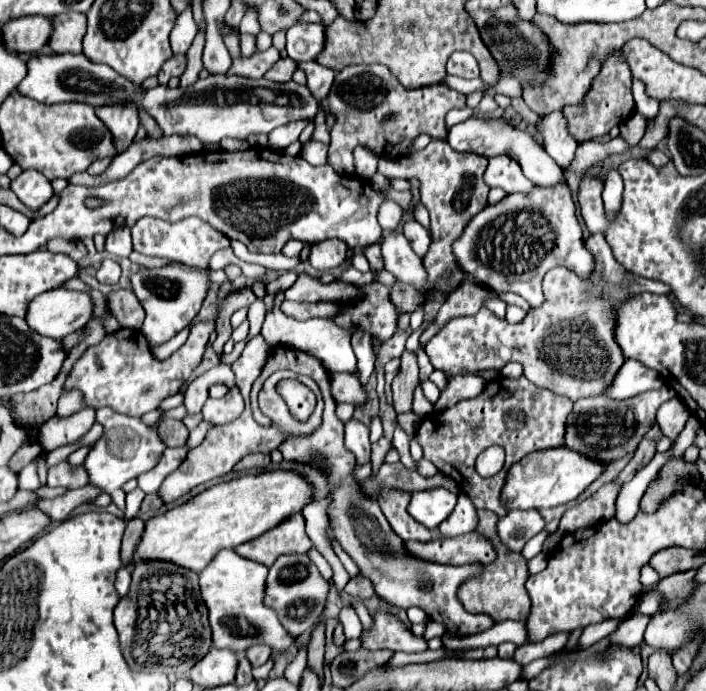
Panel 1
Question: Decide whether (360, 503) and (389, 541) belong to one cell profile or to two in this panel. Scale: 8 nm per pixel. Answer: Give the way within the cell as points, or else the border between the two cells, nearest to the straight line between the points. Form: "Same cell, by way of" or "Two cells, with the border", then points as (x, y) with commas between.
Same cell, by way of (385, 537)

